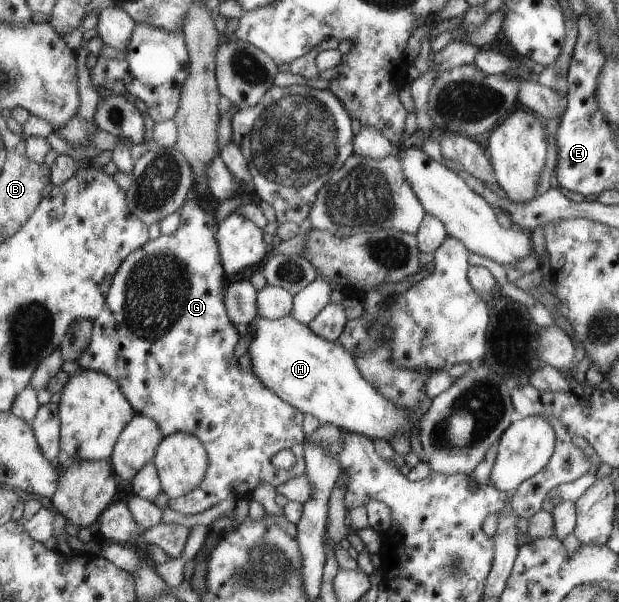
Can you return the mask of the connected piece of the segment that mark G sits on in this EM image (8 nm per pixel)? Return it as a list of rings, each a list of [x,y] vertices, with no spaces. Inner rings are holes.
[[[188,199],[184,205],[177,210],[180,215],[180,225],[176,227],[175,231],[170,234],[160,234],[156,239],[148,241],[143,247],[136,249],[131,255],[127,257],[127,260],[119,266],[119,270],[115,273],[114,279],[111,281],[111,288],[108,289],[108,298],[106,305],[100,317],[93,321],[93,337],[88,345],[88,349],[82,353],[80,361],[77,364],[82,369],[90,369],[90,371],[98,371],[98,373],[106,373],[108,377],[112,378],[112,381],[117,382],[119,389],[124,394],[124,397],[132,405],[132,410],[135,414],[146,415],[154,419],[160,431],[164,436],[172,433],[190,433],[197,437],[200,442],[206,447],[208,457],[207,474],[204,475],[202,483],[196,488],[192,489],[192,492],[186,493],[186,495],[166,500],[166,506],[179,514],[195,515],[201,513],[204,510],[209,509],[216,503],[226,499],[227,497],[233,497],[235,501],[244,499],[248,494],[251,494],[256,485],[260,483],[268,483],[272,487],[280,485],[290,479],[290,477],[298,477],[305,473],[304,462],[304,433],[302,433],[302,413],[299,410],[294,409],[288,405],[287,402],[281,401],[275,394],[272,394],[270,390],[266,389],[260,381],[252,375],[252,373],[243,373],[238,365],[238,357],[236,357],[236,343],[239,341],[240,332],[228,318],[226,307],[224,306],[224,293],[227,291],[228,278],[224,274],[221,267],[222,259],[218,257],[219,249],[216,249],[216,241],[214,241],[214,233],[216,233],[216,225],[214,225],[214,209],[206,203],[200,203],[198,199]],[[164,321],[170,321],[172,325],[164,331]],[[288,449],[294,454],[296,461],[292,467],[288,467],[286,470],[277,469],[270,463],[270,458],[278,451]]]

